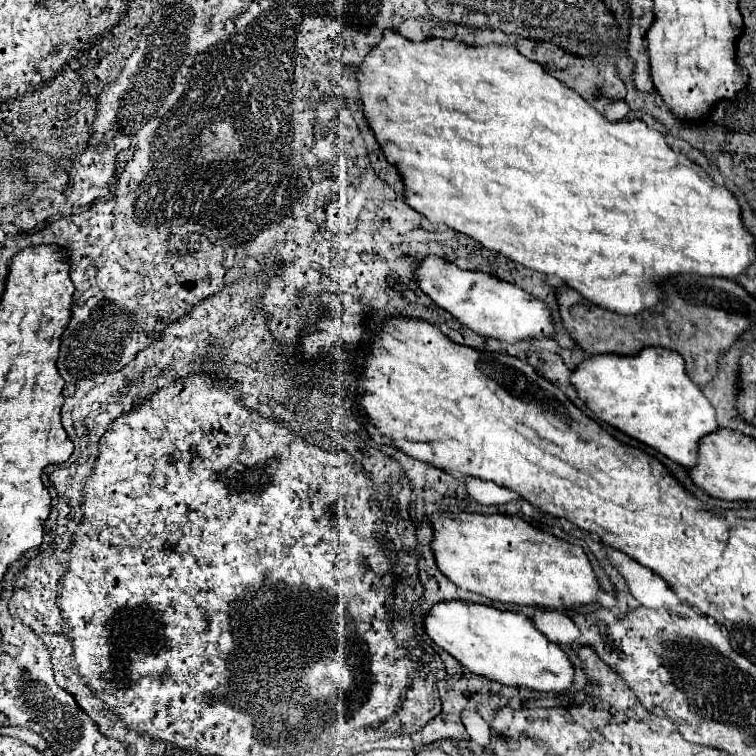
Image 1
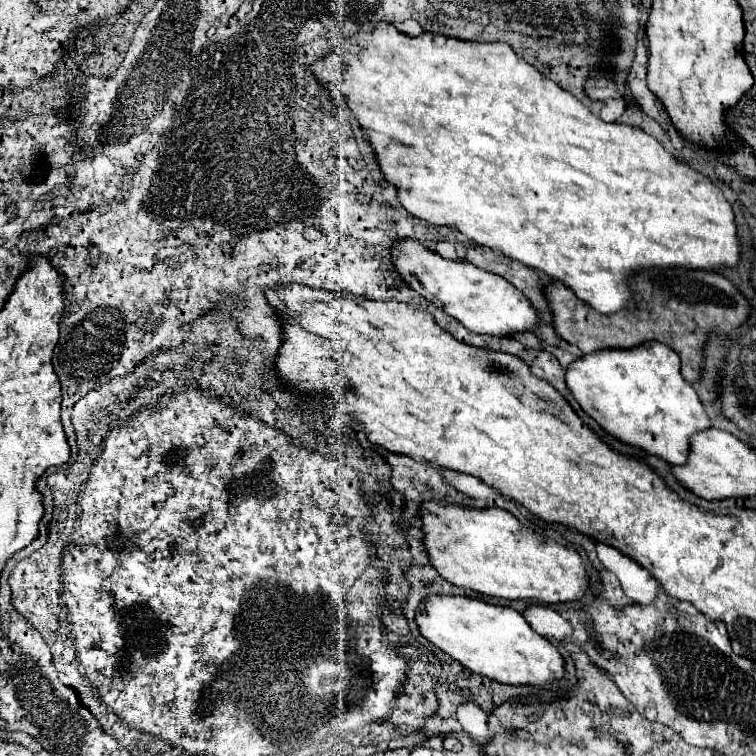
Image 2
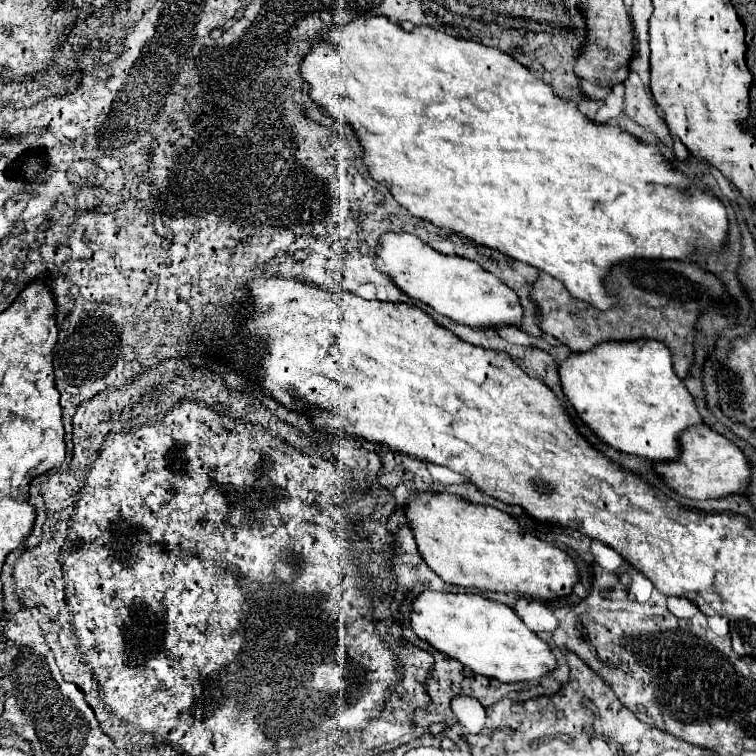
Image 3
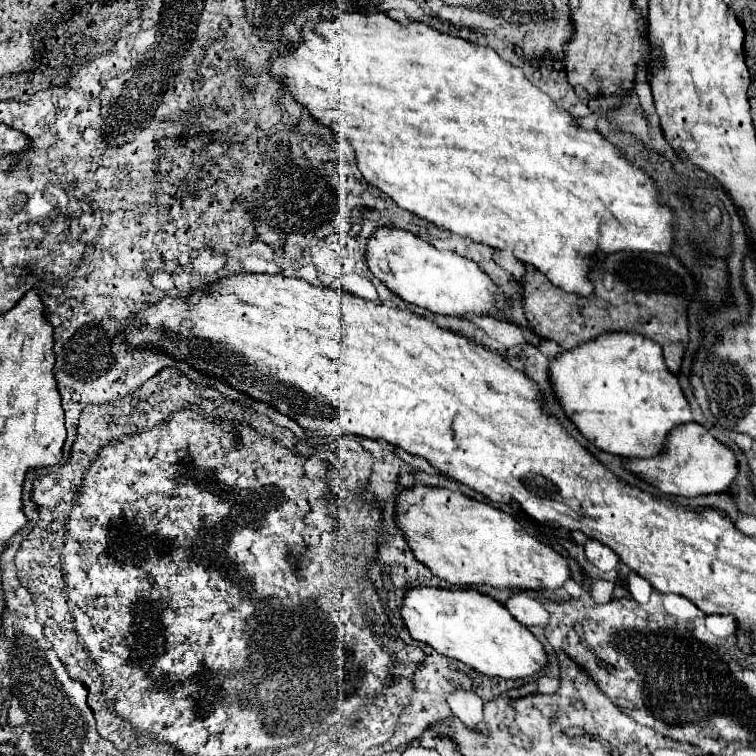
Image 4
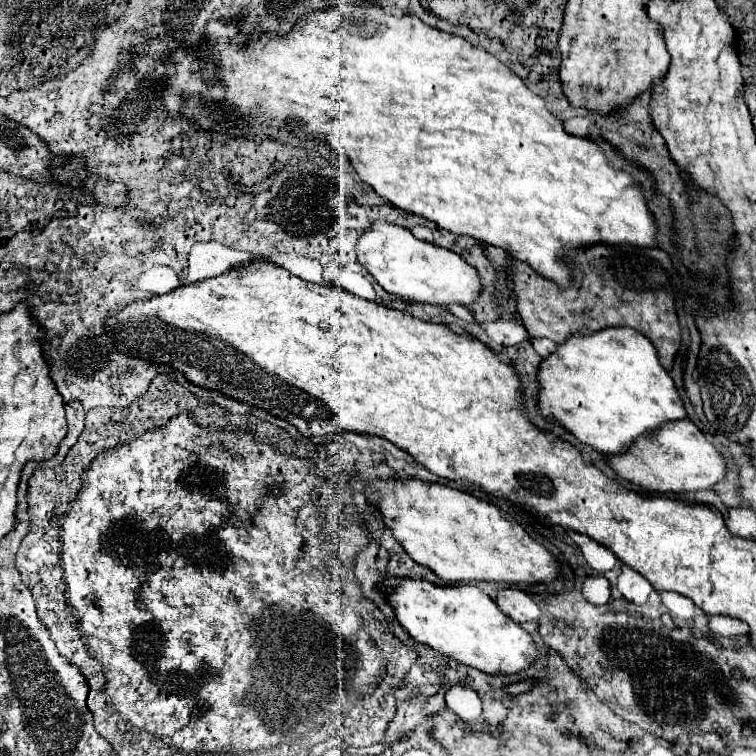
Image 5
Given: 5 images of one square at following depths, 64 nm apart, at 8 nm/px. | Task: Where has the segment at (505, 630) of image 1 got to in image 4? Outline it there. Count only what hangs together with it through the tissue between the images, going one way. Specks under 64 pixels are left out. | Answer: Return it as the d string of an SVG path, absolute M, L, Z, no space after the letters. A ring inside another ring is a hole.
M410 588L404 596L400 616L414 640L432 646L438 654L464 662L486 676L530 678L546 666L542 644L524 628L510 612L478 590L440 590L440 588Z

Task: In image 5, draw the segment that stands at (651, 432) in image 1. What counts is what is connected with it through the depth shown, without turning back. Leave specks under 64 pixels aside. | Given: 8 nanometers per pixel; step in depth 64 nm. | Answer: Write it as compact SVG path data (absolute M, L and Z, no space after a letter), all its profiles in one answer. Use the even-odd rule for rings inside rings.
M606 328L590 336L568 336L566 344L558 344L538 366L538 410L546 420L560 424L582 444L602 454L620 454L628 450L640 434L656 430L662 422L686 418L678 390L658 362L656 348L634 328Z

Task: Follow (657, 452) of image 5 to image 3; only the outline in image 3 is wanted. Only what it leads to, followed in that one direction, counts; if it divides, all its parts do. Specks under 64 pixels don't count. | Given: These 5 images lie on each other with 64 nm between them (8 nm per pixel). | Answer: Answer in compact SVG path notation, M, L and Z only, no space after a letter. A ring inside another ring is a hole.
M696 424L694 428L682 432L680 444L682 452L678 454L678 460L654 462L654 472L672 492L692 500L708 500L728 494L742 494L746 490L750 464L744 458L742 450L730 440L726 440L722 434L716 434L706 424Z

